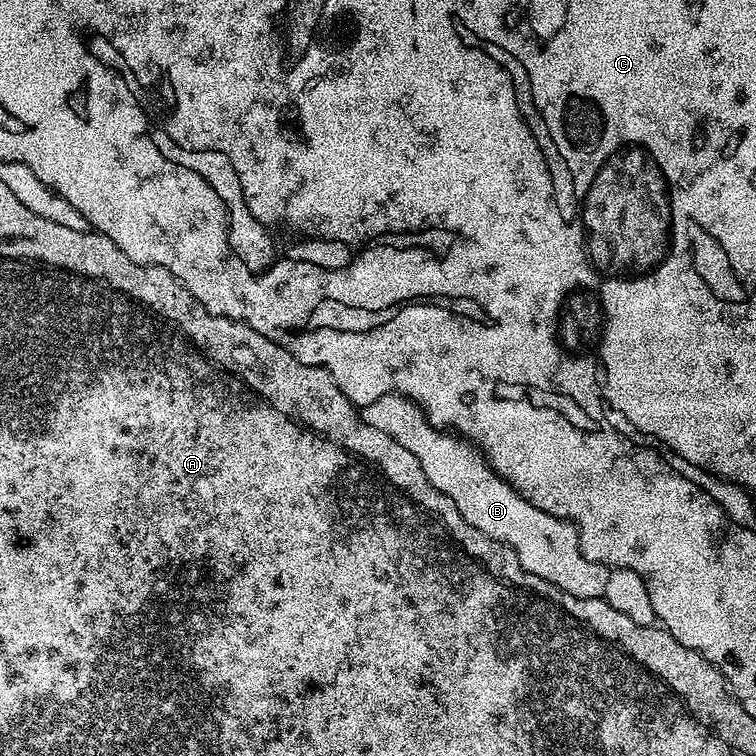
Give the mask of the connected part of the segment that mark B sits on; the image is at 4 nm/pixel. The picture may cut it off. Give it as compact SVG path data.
M398 392L363 405L359 413L366 426L374 426L374 430L390 434L398 446L406 446L406 450L418 458L432 485L458 506L459 516L474 526L474 530L482 530L482 534L514 550L514 554L518 554L518 562L522 562L530 574L538 574L538 578L558 586L558 590L566 594L574 594L574 598L579 600L603 597L610 569L607 564L590 562L590 558L582 554L575 524L554 514L546 514L546 510L538 510L538 506L518 494L503 476L494 471L475 444L451 431L436 428L413 400Z

